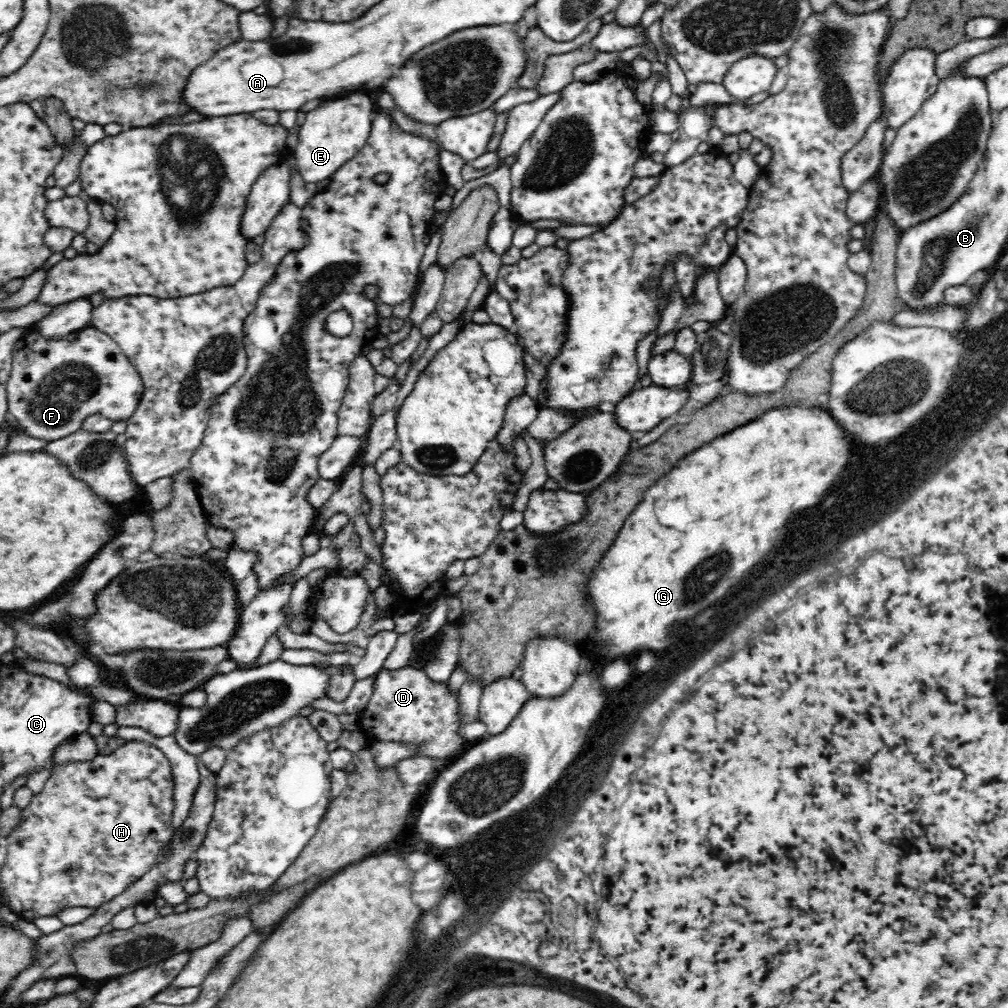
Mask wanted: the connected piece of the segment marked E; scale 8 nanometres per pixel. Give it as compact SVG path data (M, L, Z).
M364 91L325 99L320 106L306 113L306 120L298 130L298 146L291 152L296 157L300 177L306 183L330 180L336 171L366 145L378 109L371 93Z

